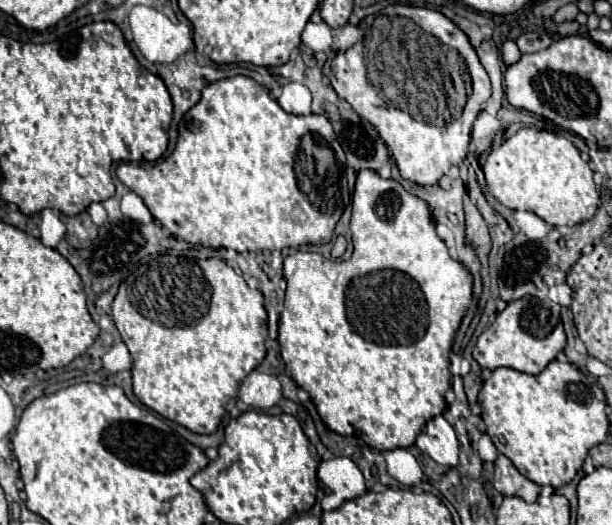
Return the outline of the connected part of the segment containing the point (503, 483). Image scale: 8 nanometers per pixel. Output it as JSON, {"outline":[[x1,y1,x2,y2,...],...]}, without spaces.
{"outline":[[504,454,494,462,494,488,504,496,518,496,526,502,534,502,540,494,538,486,524,478]]}

